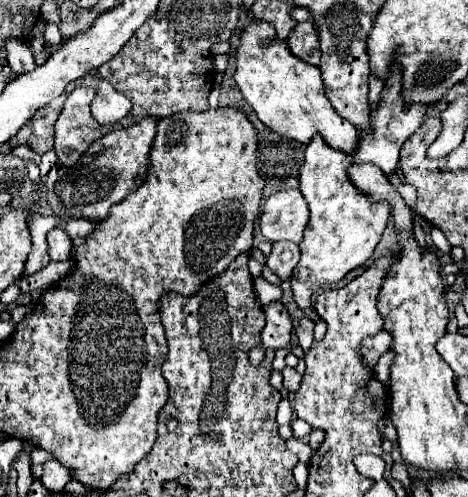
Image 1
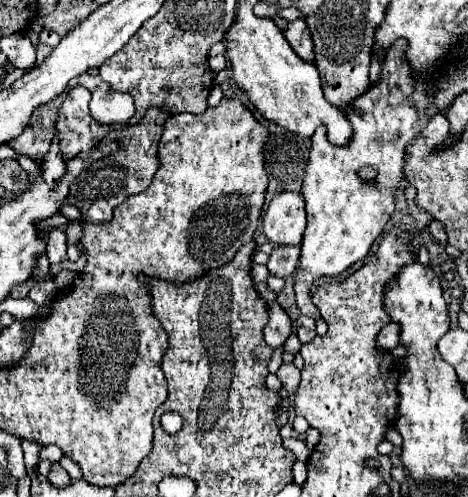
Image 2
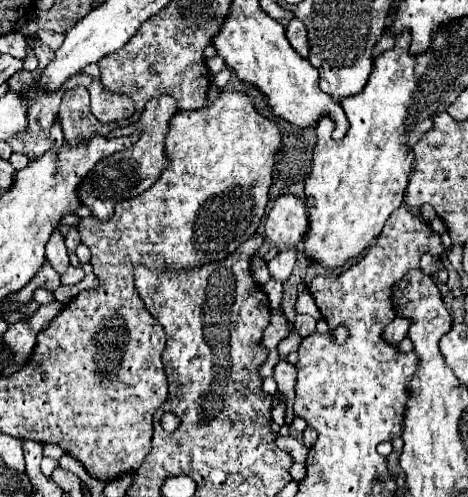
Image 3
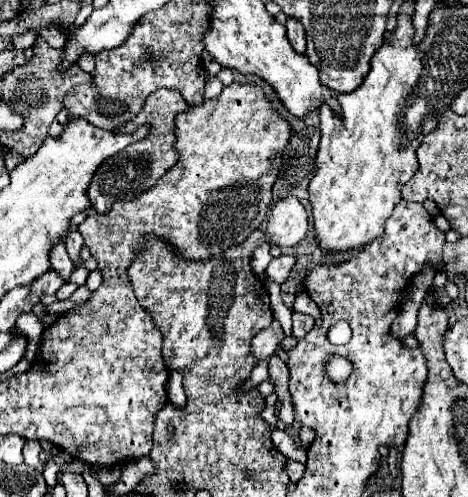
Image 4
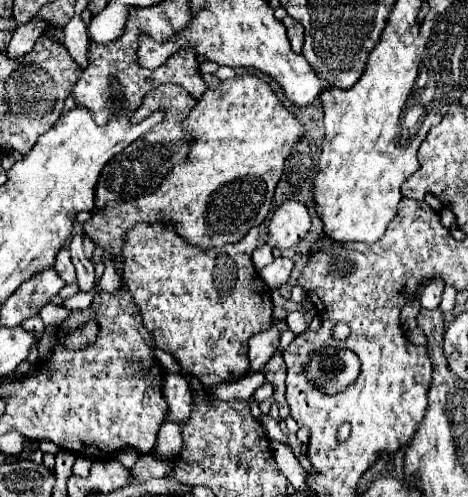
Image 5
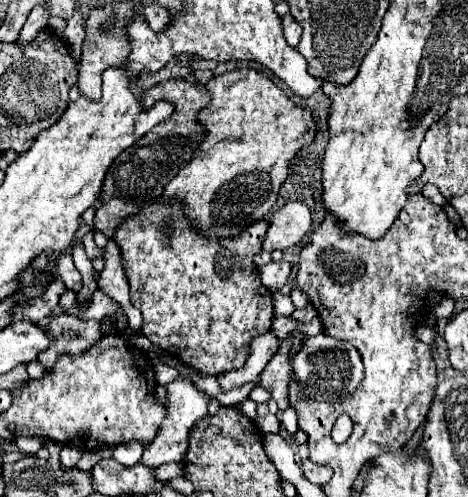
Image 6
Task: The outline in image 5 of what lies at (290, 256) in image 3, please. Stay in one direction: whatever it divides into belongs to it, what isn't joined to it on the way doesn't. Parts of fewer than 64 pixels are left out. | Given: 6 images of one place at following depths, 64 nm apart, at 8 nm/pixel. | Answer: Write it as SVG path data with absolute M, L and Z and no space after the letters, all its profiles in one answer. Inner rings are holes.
M276 258L272 264L268 264L260 270L260 278L274 290L274 288L280 288L282 284L286 284L290 270L292 270L290 258Z

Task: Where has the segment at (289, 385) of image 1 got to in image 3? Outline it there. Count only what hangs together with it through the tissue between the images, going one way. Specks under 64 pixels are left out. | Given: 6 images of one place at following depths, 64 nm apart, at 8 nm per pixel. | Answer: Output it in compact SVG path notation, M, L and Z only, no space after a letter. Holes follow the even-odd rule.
M280 360L274 366L274 380L278 384L278 392L286 402L286 424L292 422L294 412L292 412L292 404L294 404L294 384L296 384L296 368L290 362Z

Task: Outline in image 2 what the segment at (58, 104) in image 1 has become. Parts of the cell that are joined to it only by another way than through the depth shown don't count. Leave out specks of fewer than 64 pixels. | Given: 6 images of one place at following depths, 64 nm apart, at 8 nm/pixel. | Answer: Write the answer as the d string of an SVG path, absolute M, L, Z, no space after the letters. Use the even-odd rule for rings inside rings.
M60 94L56 100L52 100L44 106L38 106L28 122L28 128L18 138L10 140L8 144L18 154L26 154L36 162L42 160L44 154L48 152L52 136L56 132L56 114L58 114L62 100L64 100L64 94Z

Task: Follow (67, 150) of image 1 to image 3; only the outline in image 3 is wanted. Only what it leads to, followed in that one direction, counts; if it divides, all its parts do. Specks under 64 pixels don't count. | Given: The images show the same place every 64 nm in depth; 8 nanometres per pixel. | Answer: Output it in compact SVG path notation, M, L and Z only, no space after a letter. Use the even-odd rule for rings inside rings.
M76 86L62 96L60 104L60 122L64 130L64 140L84 140L88 132L100 132L106 136L118 124L102 124L90 112L90 96L84 86Z

